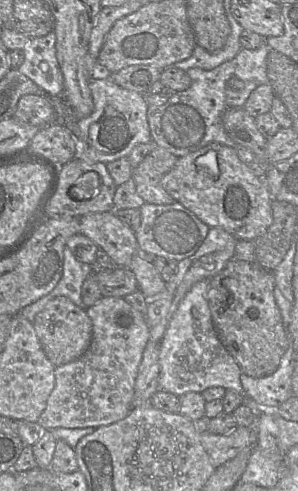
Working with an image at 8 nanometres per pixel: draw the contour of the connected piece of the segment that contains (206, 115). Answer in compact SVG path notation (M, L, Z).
M267 44L257 49L241 48L232 60L224 62L212 70L188 69L187 73L191 78L191 85L188 89L173 92L163 105L149 105L147 118L151 139L159 147L168 150L176 157L182 157L211 143L234 148L236 143L227 135L222 124L222 114L228 108L225 97L227 81L232 77L237 77L243 82L253 81L262 85L268 84L266 58L270 50L271 48Z

